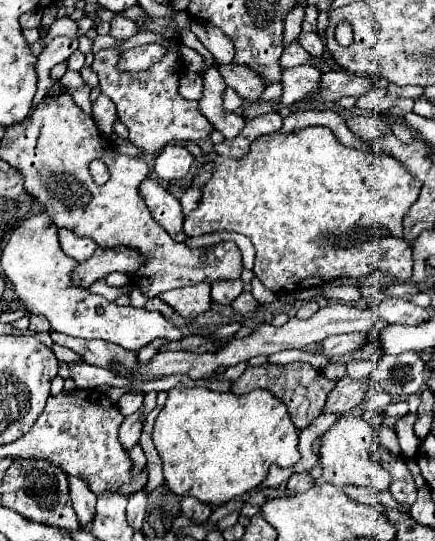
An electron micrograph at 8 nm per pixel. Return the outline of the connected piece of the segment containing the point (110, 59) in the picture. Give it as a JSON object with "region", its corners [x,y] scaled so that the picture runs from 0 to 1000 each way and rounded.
{"region":[[[329,30],[315,37],[320,59],[338,55],[375,67],[389,85],[379,85],[379,104],[356,115],[347,126],[324,133],[278,133],[269,129],[269,115],[278,96],[269,89],[241,89],[218,100],[209,126],[228,140],[232,174],[251,177],[264,196],[274,222],[297,240],[297,259],[320,270],[329,281],[361,281],[384,262],[453,262],[476,255],[490,244],[490,229],[457,207],[457,192],[448,185],[425,185],[411,174],[411,144],[421,133],[421,111],[411,100],[416,85],[416,55],[398,33],[384,30]]]}

